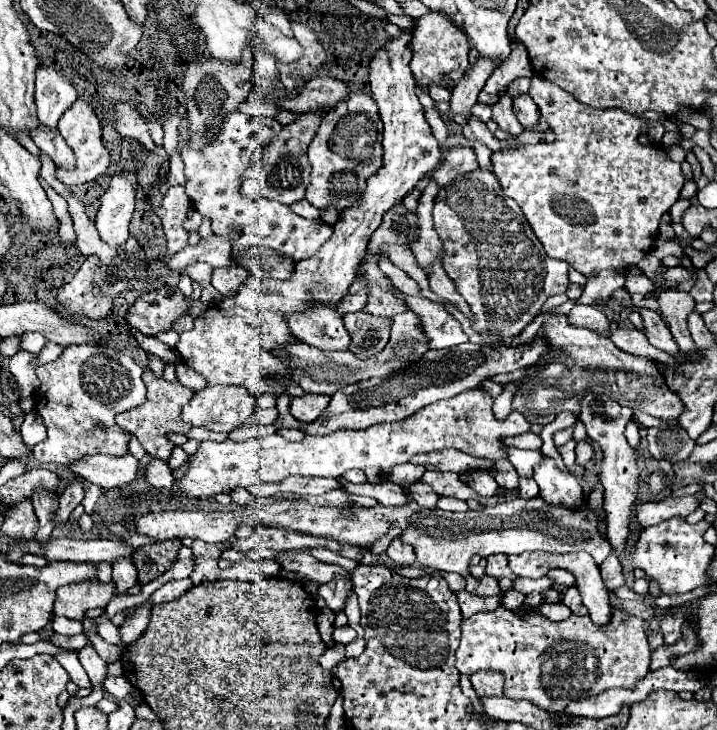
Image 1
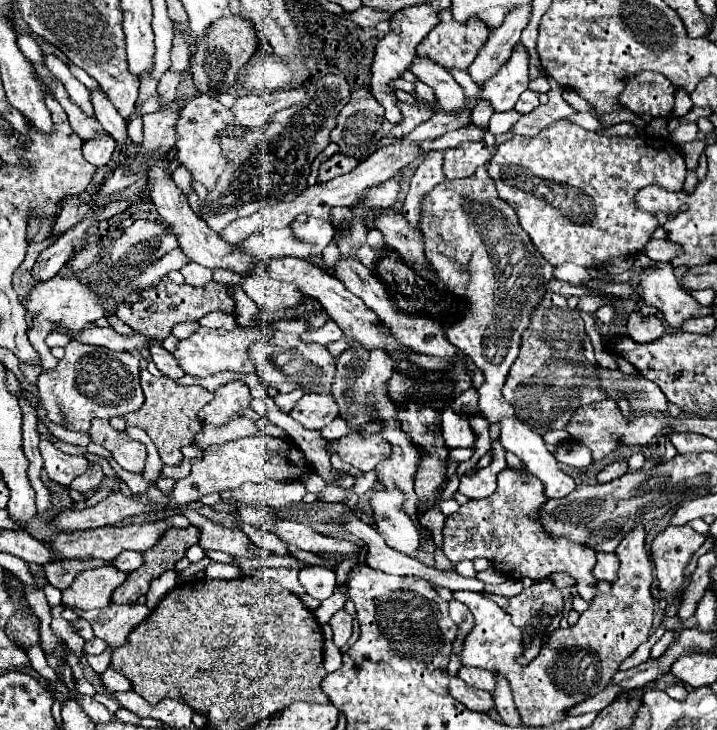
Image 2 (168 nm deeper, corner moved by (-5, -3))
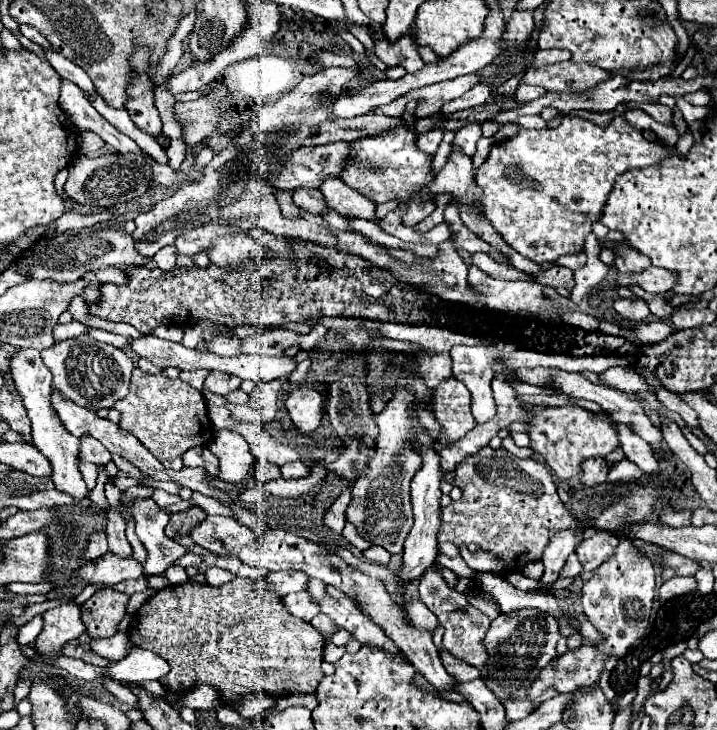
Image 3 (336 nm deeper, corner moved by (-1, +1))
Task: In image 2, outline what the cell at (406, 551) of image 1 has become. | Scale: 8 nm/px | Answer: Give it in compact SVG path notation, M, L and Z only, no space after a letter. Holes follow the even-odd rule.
M399 490L373 492L371 506L375 512L377 532L385 538L385 542L401 554L415 554L419 550L419 532L411 518L401 510L403 494Z

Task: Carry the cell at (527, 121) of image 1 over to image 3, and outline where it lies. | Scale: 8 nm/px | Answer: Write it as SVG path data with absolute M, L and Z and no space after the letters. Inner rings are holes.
M519 84L517 92L515 92L515 100L521 104L527 104L531 100L537 100L539 96L543 96L545 90L541 86L529 86L529 84Z

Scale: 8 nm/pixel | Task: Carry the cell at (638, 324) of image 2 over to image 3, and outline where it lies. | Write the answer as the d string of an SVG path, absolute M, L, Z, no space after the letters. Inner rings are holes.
M617 298L613 304L615 312L629 322L645 322L651 314L647 304L641 298Z

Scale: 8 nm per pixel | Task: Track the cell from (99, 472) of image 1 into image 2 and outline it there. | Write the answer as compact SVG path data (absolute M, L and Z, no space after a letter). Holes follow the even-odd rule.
M49 440L39 442L39 452L43 456L43 468L47 470L47 476L65 486L91 468L91 462L85 456L65 454Z

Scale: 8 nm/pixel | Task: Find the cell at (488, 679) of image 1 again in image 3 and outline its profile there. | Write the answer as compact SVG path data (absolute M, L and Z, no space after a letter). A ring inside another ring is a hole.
M439 648L439 658L441 658L445 670L447 670L457 682L469 682L469 680L475 680L475 678L481 676L475 666L463 662L463 660L459 660L459 658L455 658L453 654L449 654L447 648Z

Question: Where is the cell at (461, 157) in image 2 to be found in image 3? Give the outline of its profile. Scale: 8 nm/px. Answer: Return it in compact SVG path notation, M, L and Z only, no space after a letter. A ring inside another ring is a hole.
M467 124L457 130L453 144L459 146L459 150L463 150L467 156L471 156L475 154L475 144L479 138L481 138L481 124Z

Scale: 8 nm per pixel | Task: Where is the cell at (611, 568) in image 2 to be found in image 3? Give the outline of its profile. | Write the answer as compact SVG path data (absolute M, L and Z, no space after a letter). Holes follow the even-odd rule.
M595 532L579 544L577 548L579 562L587 572L593 572L603 564L603 560L607 560L615 552L617 544L619 544L619 538L615 534Z

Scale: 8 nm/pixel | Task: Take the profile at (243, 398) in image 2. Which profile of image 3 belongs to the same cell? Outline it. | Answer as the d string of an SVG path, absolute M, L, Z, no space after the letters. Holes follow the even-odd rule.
M209 372L209 376L205 378L205 388L211 390L213 394L227 394L231 390L237 390L241 384L241 378L235 378L235 376L229 376L229 374L223 374L223 372Z

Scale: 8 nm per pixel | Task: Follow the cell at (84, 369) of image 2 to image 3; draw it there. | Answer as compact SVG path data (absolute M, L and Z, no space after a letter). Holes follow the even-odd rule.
M77 336L43 350L41 358L53 374L53 388L61 390L65 398L91 412L97 412L99 408L113 408L117 400L127 396L133 360L119 348L97 342L91 336Z

